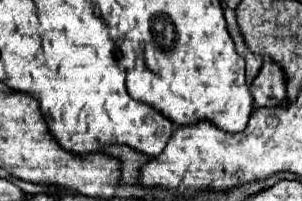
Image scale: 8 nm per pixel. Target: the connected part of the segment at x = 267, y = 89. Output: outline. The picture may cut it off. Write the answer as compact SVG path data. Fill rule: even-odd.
M264 61L258 77L250 85L254 97L254 107L278 107L286 99L286 79L278 77L278 65L274 61Z

